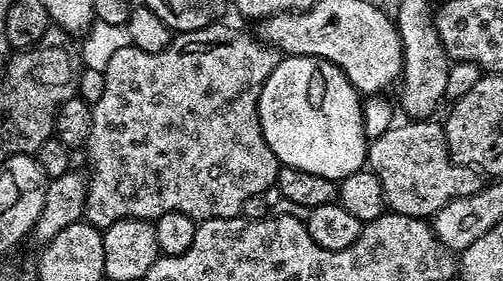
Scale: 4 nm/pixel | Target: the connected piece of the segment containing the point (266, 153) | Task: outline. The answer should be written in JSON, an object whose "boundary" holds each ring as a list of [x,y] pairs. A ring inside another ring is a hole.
{"boundary":[[[215,23],[200,31],[177,34],[171,40],[170,46],[159,53],[140,51],[135,45],[130,44],[116,51],[116,55],[112,55],[112,60],[108,62],[104,73],[104,92],[101,93],[98,102],[92,106],[92,135],[84,146],[84,153],[90,156],[84,217],[90,224],[105,231],[108,227],[112,227],[112,223],[124,219],[153,222],[155,217],[164,215],[168,211],[180,211],[199,223],[212,219],[237,217],[253,197],[260,196],[269,185],[271,188],[277,182],[280,162],[276,159],[272,147],[268,147],[262,134],[258,118],[258,104],[260,103],[260,91],[268,75],[276,71],[280,54],[277,49],[273,49],[265,41],[258,40],[257,36],[250,34],[249,37],[248,34],[241,33],[240,30],[233,29],[232,26],[226,24]]]}

